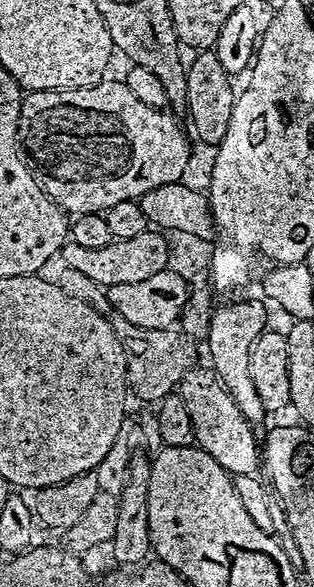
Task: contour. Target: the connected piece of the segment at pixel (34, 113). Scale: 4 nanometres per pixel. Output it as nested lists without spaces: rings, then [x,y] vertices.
[[[104,78],[103,82],[97,85],[89,85],[81,89],[69,89],[66,87],[60,91],[29,91],[23,96],[21,117],[19,118],[19,142],[28,160],[33,164],[34,170],[43,184],[43,190],[71,217],[84,215],[85,213],[102,213],[121,201],[129,201],[130,199],[138,201],[145,193],[149,193],[149,189],[157,189],[161,185],[180,182],[184,178],[183,174],[186,173],[187,166],[191,163],[192,140],[189,135],[189,140],[187,140],[187,135],[183,132],[182,125],[179,124],[182,122],[170,110],[154,107],[153,105],[145,105],[145,101],[139,100],[127,88],[126,82],[119,80],[118,83],[117,80],[111,78]]]

